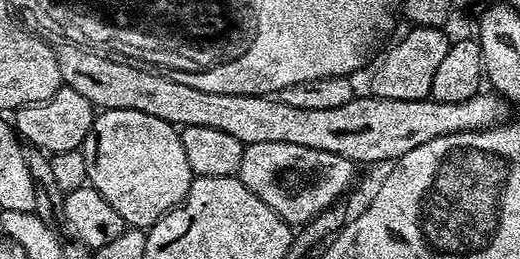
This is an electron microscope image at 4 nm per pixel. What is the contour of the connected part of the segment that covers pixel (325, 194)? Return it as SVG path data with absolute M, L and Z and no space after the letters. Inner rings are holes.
M261 143L260 145L245 144L242 149L242 160L237 178L241 179L243 185L268 209L272 209L285 223L301 225L311 223L315 217L326 211L329 207L339 202L338 198L350 187L354 179L356 164L340 157L336 153L324 153L324 149L304 149L304 145L284 145L283 143Z

